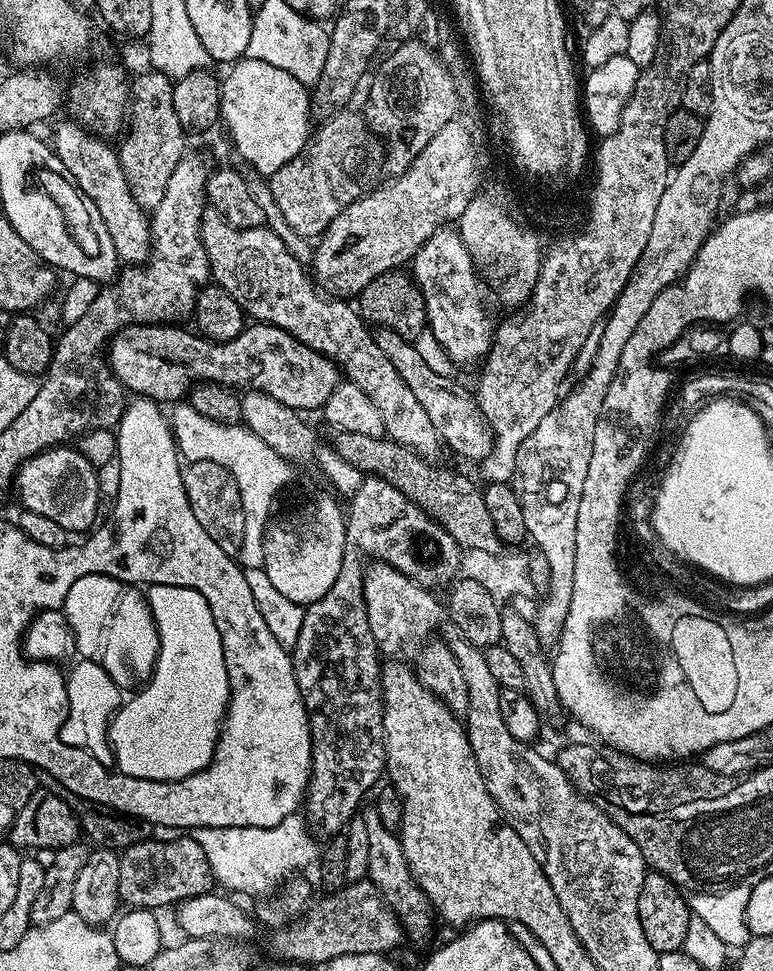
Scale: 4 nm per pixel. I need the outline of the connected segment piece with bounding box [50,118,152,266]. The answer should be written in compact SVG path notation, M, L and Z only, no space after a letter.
M64 118L53 130L50 143L82 194L98 206L98 214L102 214L102 222L106 222L106 230L110 230L110 239L114 241L114 250L121 261L128 266L143 264L152 251L152 225L149 213L136 201L134 194L130 194L119 151L111 148L107 139L97 138L71 118Z

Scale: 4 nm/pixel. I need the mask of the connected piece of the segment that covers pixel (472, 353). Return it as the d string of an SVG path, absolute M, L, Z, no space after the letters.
M452 226L439 228L412 257L410 275L420 287L426 302L427 327L434 338L438 338L453 365L483 361L492 346L494 320L492 324L488 304L484 301L486 285L480 279L470 250L462 242L459 231Z

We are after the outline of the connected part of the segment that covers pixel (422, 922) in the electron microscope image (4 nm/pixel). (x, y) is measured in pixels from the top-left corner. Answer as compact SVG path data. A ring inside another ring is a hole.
M375 807L366 808L363 809L362 818L366 822L370 845L370 866L367 879L371 880L372 885L384 895L388 909L400 920L405 937L416 944L424 944L432 936L432 916L434 920L432 903L428 901L428 895L418 886L418 882L406 862L406 854L402 850L399 835L393 829L382 826L382 818L378 818Z

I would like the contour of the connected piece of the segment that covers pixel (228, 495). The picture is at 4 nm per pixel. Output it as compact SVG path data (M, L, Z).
M193 460L183 469L186 498L190 498L190 510L194 510L194 518L202 522L202 530L222 546L228 556L239 557L242 550L242 538L246 534L246 514L242 510L242 498L238 490L238 482L218 462Z

